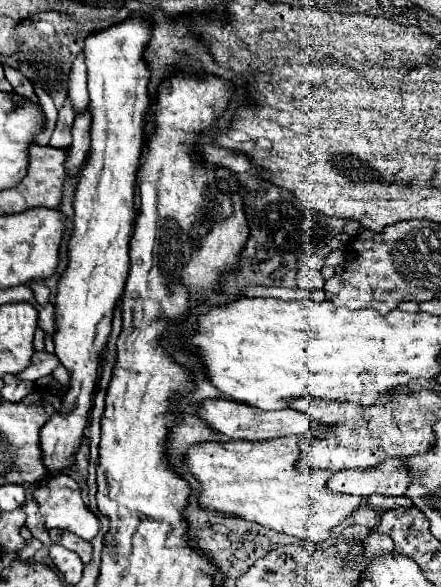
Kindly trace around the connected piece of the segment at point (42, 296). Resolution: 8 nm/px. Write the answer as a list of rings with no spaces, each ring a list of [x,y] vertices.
[[[30,281],[28,287],[36,293],[36,301],[38,301],[38,303],[42,303],[42,305],[48,303],[48,295],[50,295],[50,291],[48,291],[46,285],[42,285],[40,281]]]

